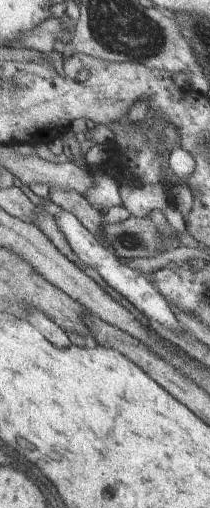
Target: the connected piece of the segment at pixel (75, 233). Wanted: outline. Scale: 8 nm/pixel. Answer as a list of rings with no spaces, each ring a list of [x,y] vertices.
[[[61,210],[57,215],[55,215],[55,222],[56,225],[58,227],[58,229],[60,229],[60,231],[62,231],[62,233],[64,233],[64,237],[66,237],[66,241],[69,243],[70,247],[72,248],[72,251],[82,260],[84,261],[84,263],[87,263],[88,265],[90,265],[90,267],[93,267],[94,269],[96,269],[96,271],[98,271],[98,273],[102,276],[102,279],[104,279],[104,281],[106,281],[106,283],[108,283],[108,285],[110,285],[110,287],[113,287],[115,290],[118,291],[118,293],[120,293],[120,295],[124,295],[124,297],[126,297],[126,299],[128,299],[128,301],[130,301],[130,303],[132,303],[132,305],[134,305],[134,307],[138,308],[140,311],[143,311],[142,313],[144,315],[146,315],[146,317],[148,317],[148,319],[150,320],[156,320],[159,321],[162,325],[165,325],[166,327],[169,327],[173,332],[178,333],[180,330],[183,330],[184,332],[186,332],[184,329],[182,329],[181,325],[179,324],[179,321],[175,318],[174,312],[170,309],[169,303],[167,301],[167,299],[152,285],[152,283],[150,283],[150,281],[148,281],[148,279],[146,279],[145,274],[142,273],[141,271],[136,271],[134,269],[131,269],[130,267],[128,267],[128,265],[124,264],[124,262],[122,263],[122,261],[120,261],[120,257],[118,257],[118,255],[114,255],[112,252],[109,252],[106,247],[104,247],[93,235],[92,233],[90,233],[90,231],[88,231],[83,225],[82,222],[79,219],[76,219],[76,215],[73,214],[72,212],[69,212],[68,210]]]

